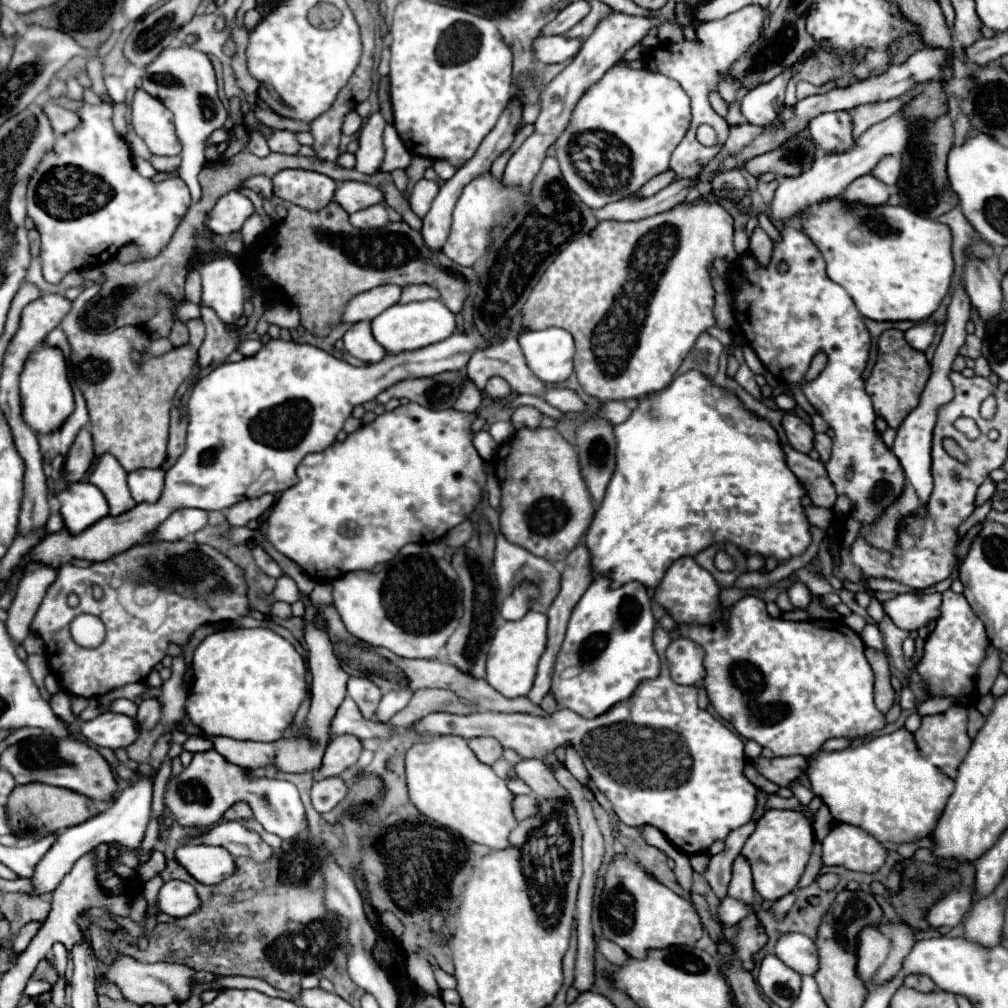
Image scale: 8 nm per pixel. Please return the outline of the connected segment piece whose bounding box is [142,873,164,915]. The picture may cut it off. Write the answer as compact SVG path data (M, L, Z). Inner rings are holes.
M156 873L150 881L144 883L144 891L142 891L142 895L148 899L148 915L154 913L154 903L156 903L156 899L158 899L158 891L160 891L162 885L164 885L164 879L162 879L160 873Z

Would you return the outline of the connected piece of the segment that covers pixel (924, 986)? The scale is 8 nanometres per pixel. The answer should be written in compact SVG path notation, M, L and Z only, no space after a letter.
M912 975L912 977L908 977L908 979L904 981L904 985L910 987L910 989L914 989L914 991L918 991L918 993L934 993L934 991L940 991L940 989L932 983L932 979L928 979L928 977L924 977L924 975Z

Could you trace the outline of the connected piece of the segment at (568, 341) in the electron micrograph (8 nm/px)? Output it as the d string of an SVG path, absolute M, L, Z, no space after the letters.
M548 327L542 331L528 331L518 341L528 367L544 383L562 383L572 375L576 347L574 337L566 329Z

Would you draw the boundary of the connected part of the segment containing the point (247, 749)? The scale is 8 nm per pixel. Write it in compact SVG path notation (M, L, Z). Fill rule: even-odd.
M308 619L306 621L306 645L308 645L308 667L310 667L310 673L312 673L312 685L310 685L310 691L312 691L312 705L310 705L310 711L308 711L308 717L306 721L302 723L300 731L292 737L284 737L284 739L278 739L274 743L256 743L256 741L236 741L236 739L230 739L230 737L210 737L214 741L214 749L220 751L220 755L224 755L224 759L228 759L230 763L236 763L236 765L242 765L242 767L248 767L248 769L254 769L254 767L264 767L264 769L276 769L276 771L282 771L282 773L312 773L316 769L322 767L322 757L324 757L324 751L330 743L330 721L334 719L340 703L344 701L346 697L346 681L348 681L348 673L340 667L340 661L336 659L334 651L332 651L332 643L328 643L328 635L324 635L324 631L316 631L314 627L308 627Z

